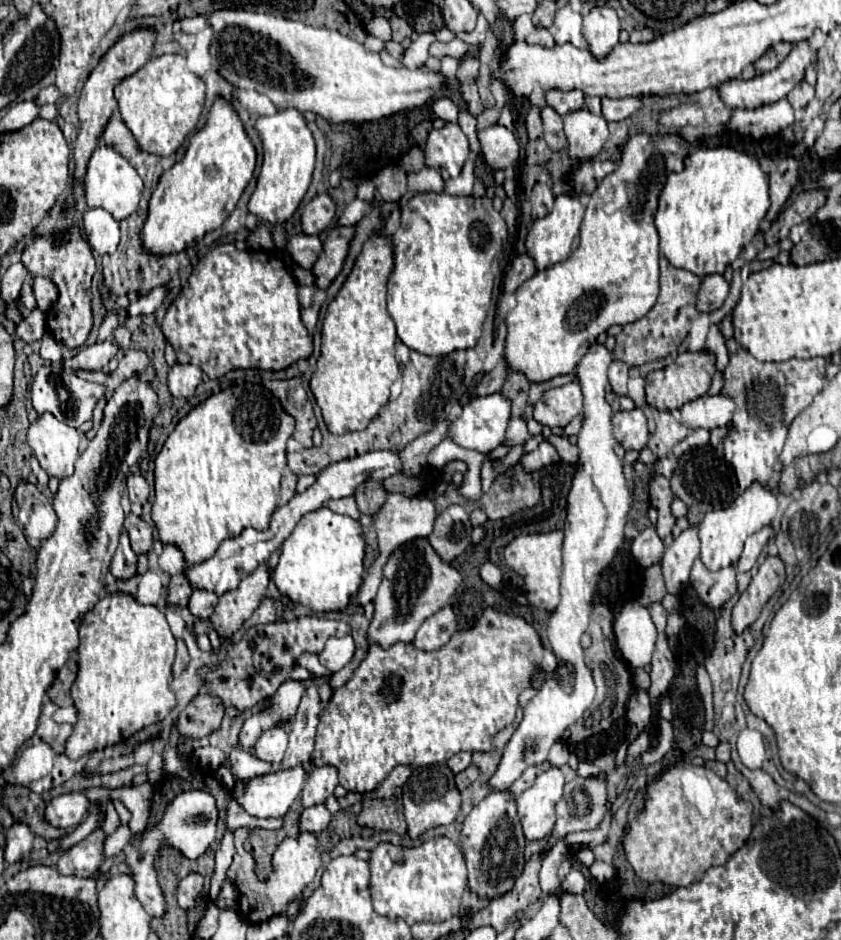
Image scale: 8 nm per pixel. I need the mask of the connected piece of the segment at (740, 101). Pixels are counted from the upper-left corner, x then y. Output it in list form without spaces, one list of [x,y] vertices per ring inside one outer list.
[[[802,41],[798,43],[792,53],[774,69],[774,71],[768,71],[768,73],[760,73],[756,75],[754,79],[750,81],[744,81],[744,79],[730,79],[730,81],[724,81],[720,87],[718,87],[718,95],[722,99],[722,103],[728,107],[728,109],[756,109],[760,105],[768,105],[768,103],[774,103],[778,99],[784,99],[788,95],[788,91],[798,85],[802,79],[804,79],[804,69],[810,65],[810,63],[816,63],[816,55],[810,51],[808,43]]]

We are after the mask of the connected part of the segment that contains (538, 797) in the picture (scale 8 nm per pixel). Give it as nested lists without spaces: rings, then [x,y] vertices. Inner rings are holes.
[[[558,767],[540,771],[534,785],[526,789],[518,799],[518,815],[528,841],[542,841],[554,827],[554,805],[562,797],[564,775]]]

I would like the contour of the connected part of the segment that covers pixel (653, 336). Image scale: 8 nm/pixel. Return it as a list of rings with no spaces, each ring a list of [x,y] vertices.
[[[660,257],[660,295],[656,305],[644,315],[640,321],[632,321],[622,327],[622,333],[616,337],[614,357],[622,359],[628,365],[642,365],[646,361],[656,361],[666,357],[670,351],[676,351],[678,345],[690,331],[692,319],[700,315],[696,309],[696,295],[700,289],[702,277],[688,273],[684,269],[676,269],[668,263],[668,259]]]

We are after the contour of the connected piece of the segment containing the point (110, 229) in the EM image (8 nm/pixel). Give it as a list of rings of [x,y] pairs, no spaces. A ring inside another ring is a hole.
[[[86,206],[84,213],[84,231],[88,243],[100,255],[114,253],[120,241],[120,225],[118,221],[102,208],[91,209]]]

